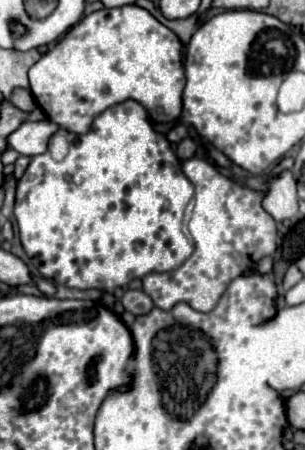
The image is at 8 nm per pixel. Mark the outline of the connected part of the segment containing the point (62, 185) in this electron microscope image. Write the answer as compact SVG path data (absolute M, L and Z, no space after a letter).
M125 100L121 104L115 104L111 108L107 108L105 112L101 112L95 118L95 130L89 130L85 134L65 134L69 140L69 152L63 160L55 160L49 152L33 156L23 178L17 182L17 198L15 198L15 218L17 218L17 226L19 226L19 236L21 236L21 244L29 256L29 260L33 262L33 266L49 280L61 282L69 288L99 288L99 290L107 290L113 292L117 288L127 286L131 280L135 278L143 278L149 272L171 272L175 268L179 268L183 264L183 260L187 260L187 256L191 256L191 240L185 236L183 232L183 212L185 206L189 204L189 200L195 194L193 184L187 180L187 176L183 176L181 170L181 162L177 160L175 152L171 150L169 140L155 132L145 108L135 102L135 100Z

